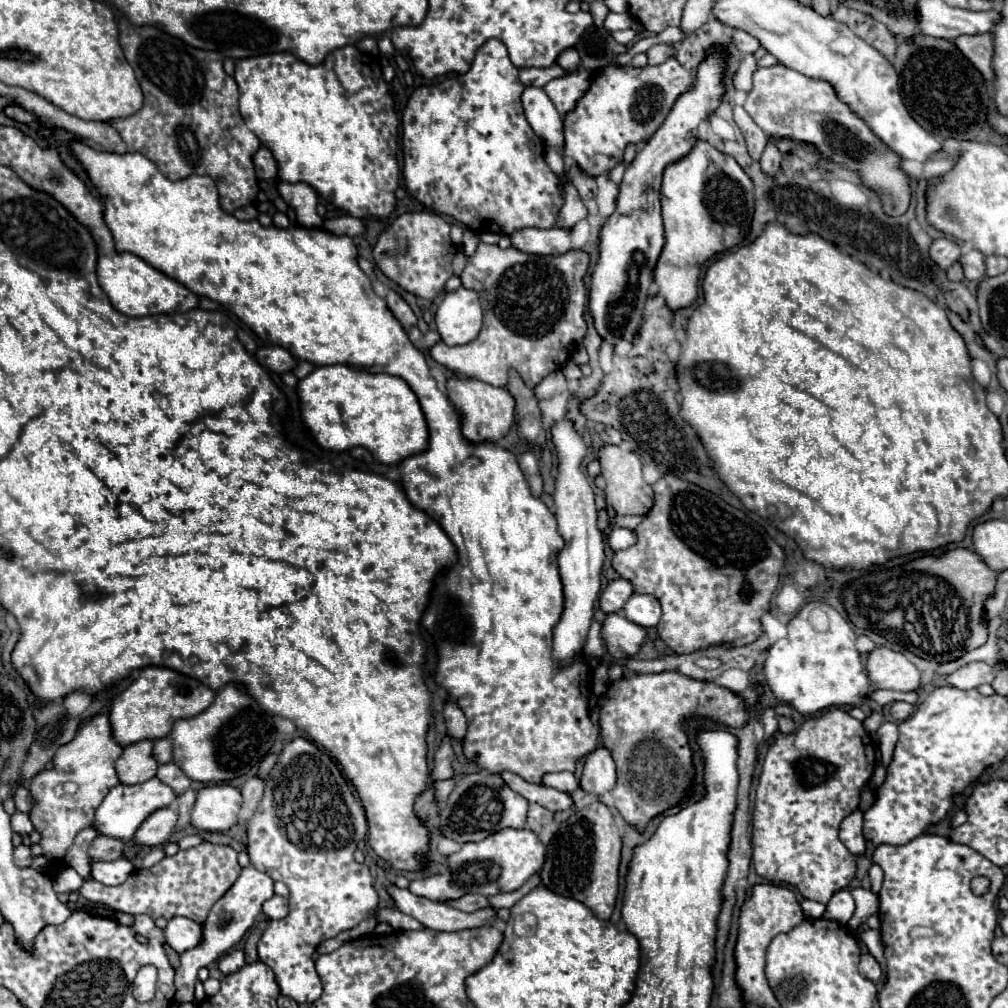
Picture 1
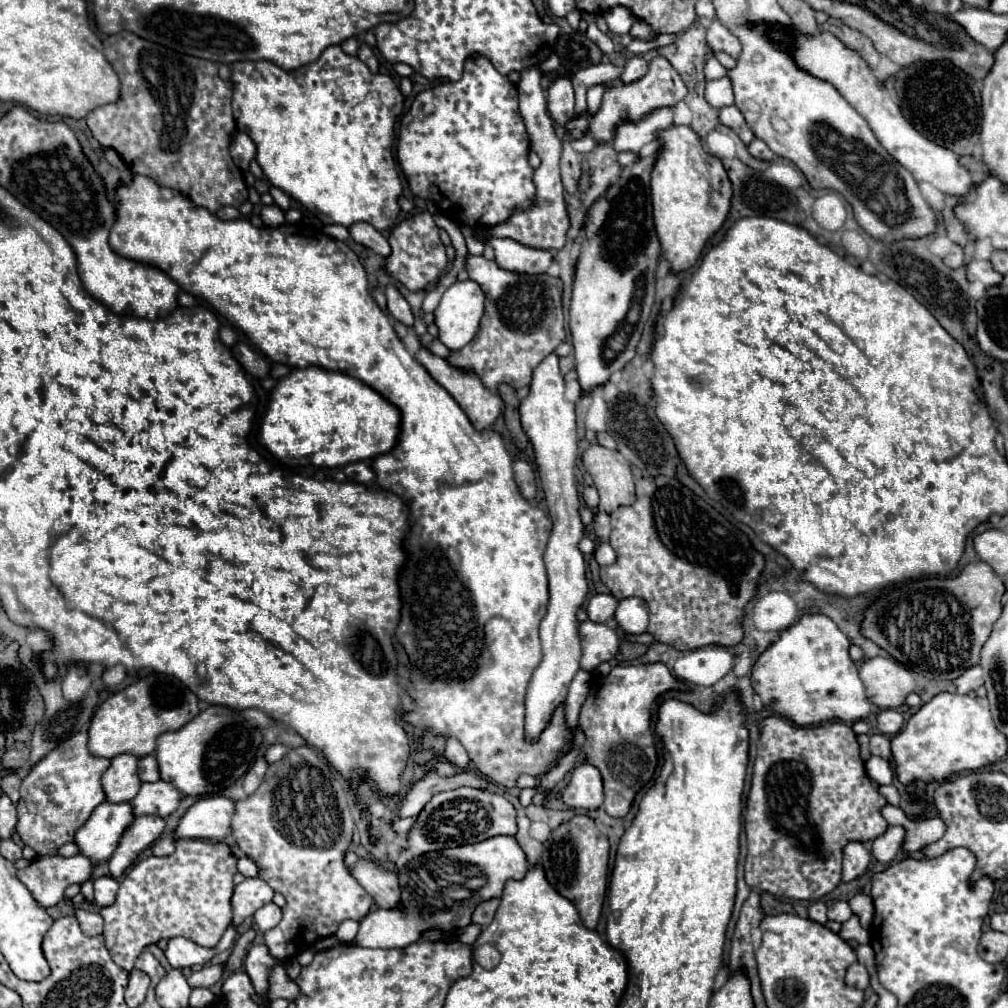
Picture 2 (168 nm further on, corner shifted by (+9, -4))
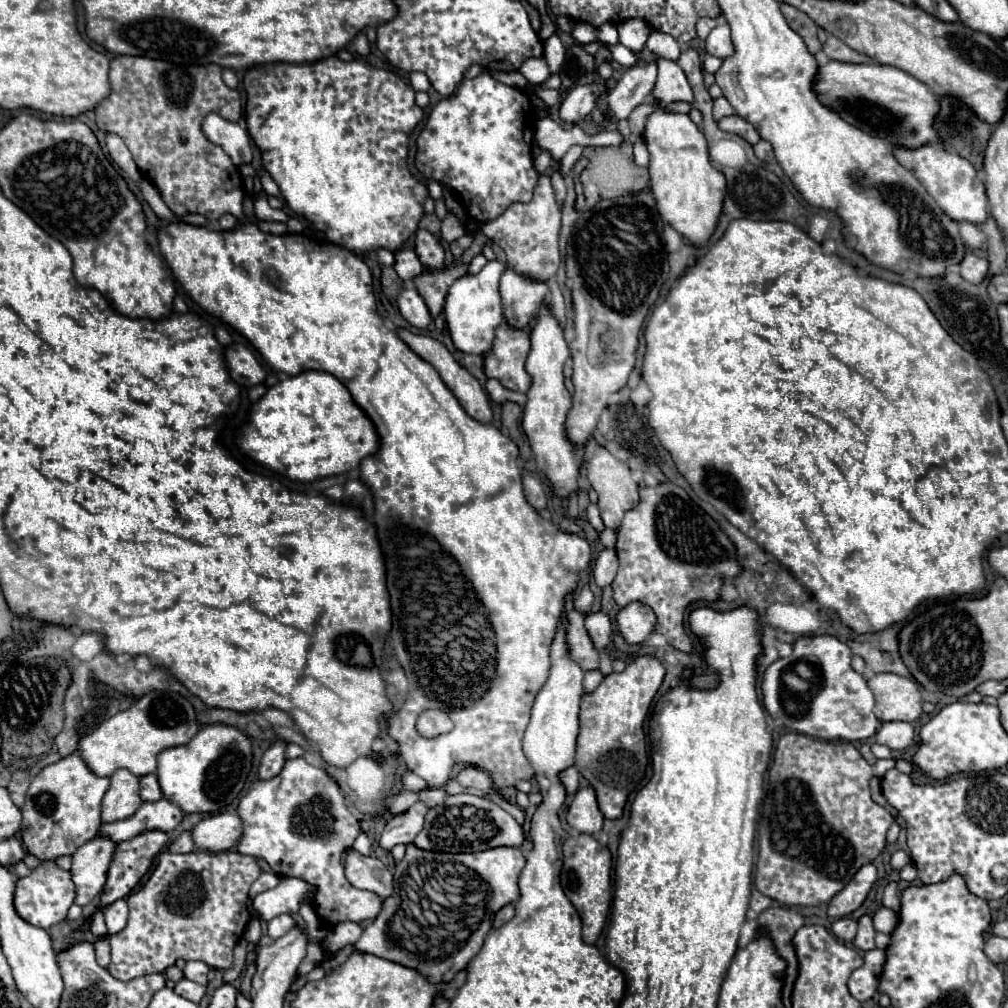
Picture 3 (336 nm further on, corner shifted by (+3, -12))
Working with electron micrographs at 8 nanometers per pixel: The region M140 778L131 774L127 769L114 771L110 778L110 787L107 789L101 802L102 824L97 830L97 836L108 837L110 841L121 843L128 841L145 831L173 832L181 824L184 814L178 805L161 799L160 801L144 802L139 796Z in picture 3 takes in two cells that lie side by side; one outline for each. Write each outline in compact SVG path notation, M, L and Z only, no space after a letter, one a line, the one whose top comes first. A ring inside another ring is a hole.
M118 769L114 771L110 778L110 787L107 789L101 802L101 821L102 823L113 823L127 819L137 812L137 809L143 804L139 796L140 778L131 774L127 769Z
M165 798L143 802L131 817L113 823L102 823L97 830L97 836L108 837L110 841L121 843L145 831L156 830L168 834L181 824L183 817L179 806Z

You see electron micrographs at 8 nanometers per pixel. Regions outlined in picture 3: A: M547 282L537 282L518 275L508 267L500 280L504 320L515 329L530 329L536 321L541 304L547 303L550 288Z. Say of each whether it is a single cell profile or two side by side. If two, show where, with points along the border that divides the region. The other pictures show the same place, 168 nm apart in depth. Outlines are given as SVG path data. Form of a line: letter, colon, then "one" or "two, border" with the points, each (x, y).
A: one

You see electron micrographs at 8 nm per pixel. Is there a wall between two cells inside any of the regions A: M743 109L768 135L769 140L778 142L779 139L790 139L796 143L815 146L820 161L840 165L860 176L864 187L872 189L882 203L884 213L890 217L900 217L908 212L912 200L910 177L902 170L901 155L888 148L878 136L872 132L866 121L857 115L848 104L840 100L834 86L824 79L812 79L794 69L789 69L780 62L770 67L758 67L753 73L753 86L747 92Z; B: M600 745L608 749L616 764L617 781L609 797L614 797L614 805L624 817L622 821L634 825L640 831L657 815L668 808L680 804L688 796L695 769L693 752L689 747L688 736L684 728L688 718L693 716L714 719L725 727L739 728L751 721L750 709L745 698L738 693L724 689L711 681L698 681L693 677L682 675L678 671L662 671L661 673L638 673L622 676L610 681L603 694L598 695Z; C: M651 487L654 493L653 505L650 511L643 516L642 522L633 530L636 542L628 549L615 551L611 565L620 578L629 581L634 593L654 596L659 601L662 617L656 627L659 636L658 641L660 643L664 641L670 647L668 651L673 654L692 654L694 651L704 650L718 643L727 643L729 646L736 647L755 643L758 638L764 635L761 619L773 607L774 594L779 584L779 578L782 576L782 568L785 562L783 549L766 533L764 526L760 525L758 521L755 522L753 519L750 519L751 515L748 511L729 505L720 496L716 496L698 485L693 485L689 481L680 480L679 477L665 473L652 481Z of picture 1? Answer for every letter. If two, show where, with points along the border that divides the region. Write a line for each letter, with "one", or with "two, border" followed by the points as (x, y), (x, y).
A: one
B: one
C: one

